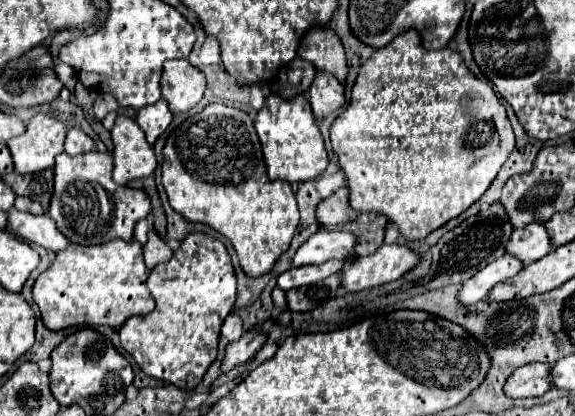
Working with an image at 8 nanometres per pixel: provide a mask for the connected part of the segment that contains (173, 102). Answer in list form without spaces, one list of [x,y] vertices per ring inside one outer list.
[[[171,59],[163,65],[161,91],[171,113],[185,113],[201,101],[205,93],[205,75],[187,59]]]

